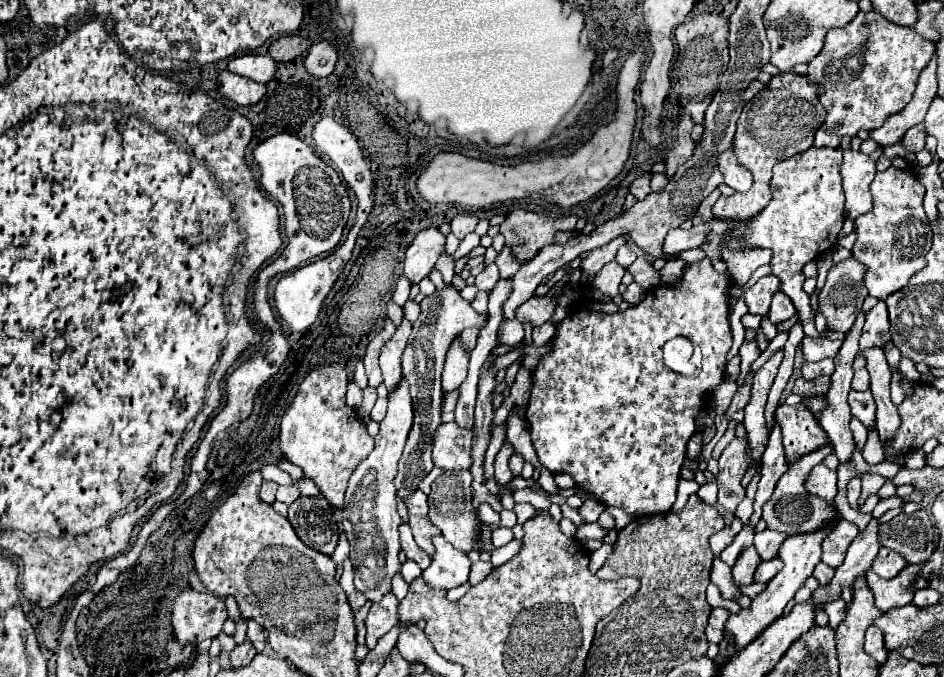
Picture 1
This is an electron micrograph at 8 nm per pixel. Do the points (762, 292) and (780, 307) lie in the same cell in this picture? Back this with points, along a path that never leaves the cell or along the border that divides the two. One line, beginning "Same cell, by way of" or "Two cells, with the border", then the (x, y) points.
Two cells, with the border (768, 315), (770, 310), (770, 303), (772, 302), (773, 296), (777, 292), (781, 291)

